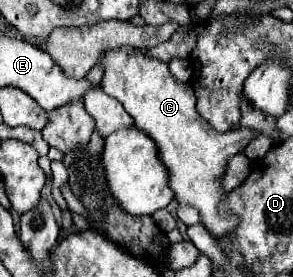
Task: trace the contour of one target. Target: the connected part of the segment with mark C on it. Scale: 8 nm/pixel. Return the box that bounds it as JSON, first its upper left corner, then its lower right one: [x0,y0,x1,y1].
[100,45,260,235]

